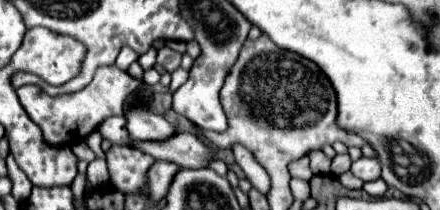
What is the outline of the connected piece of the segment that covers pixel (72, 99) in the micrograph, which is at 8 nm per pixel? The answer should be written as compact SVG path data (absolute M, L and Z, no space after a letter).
M104 66L104 68L98 68L92 82L76 94L48 96L46 92L42 92L40 86L34 86L34 84L20 86L16 90L16 94L22 102L22 106L26 108L30 120L34 120L40 126L42 138L46 144L50 144L50 146L74 146L74 144L82 142L88 134L92 134L104 118L122 116L126 100L141 84L141 80L133 78L124 70L118 70L118 66Z

